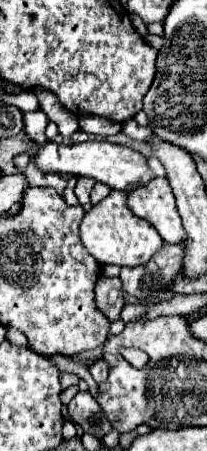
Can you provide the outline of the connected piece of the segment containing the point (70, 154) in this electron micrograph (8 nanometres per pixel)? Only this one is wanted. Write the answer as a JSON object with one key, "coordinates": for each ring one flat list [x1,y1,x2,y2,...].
{"coordinates":[[85,141,77,145,55,145,55,143,45,143,37,145,37,155,35,163,43,171,53,171,53,173,73,173,73,175,83,175,83,177,93,177,99,183,109,185,111,189,137,189,139,185,147,185,155,175,147,165,147,157,143,157,139,151,125,147,125,145,115,145,107,141]]}

